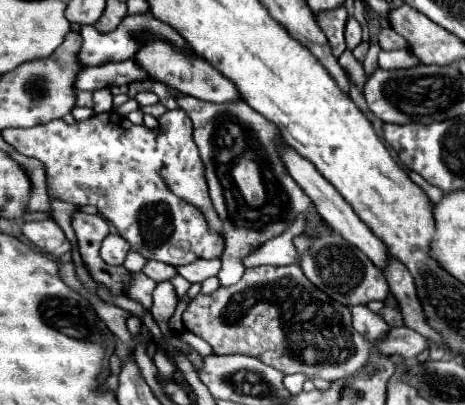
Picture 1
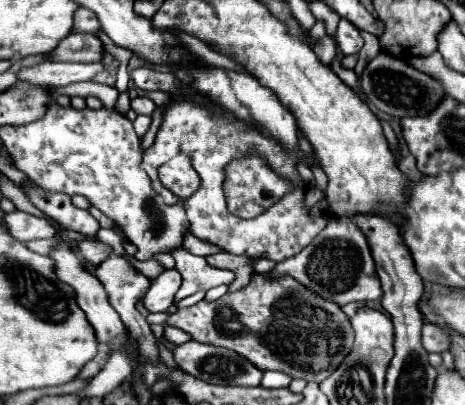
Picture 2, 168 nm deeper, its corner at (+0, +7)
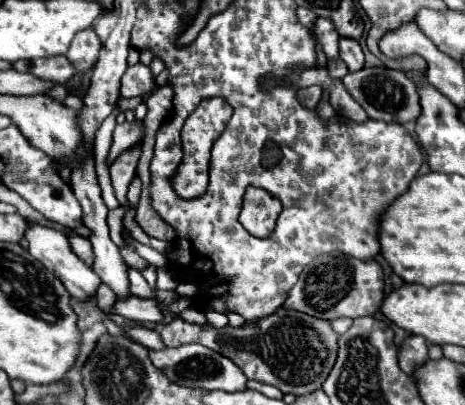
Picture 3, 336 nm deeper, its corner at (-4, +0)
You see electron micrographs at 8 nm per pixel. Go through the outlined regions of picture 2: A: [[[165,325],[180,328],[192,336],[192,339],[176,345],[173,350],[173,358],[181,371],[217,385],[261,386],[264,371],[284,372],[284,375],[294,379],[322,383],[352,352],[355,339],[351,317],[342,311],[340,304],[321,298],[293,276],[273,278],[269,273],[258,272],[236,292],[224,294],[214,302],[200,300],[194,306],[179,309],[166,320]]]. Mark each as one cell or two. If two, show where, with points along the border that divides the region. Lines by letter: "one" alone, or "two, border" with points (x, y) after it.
A: two, border (192, 339), (232, 349), (263, 371)

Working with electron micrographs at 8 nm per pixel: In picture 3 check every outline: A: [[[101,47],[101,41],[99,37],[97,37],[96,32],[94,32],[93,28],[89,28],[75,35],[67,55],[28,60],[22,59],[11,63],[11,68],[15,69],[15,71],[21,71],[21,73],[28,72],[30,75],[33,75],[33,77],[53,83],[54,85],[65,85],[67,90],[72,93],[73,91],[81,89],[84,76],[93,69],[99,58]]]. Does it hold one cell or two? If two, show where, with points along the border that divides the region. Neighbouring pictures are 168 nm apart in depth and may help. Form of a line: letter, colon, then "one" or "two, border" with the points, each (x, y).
A: two, border (65, 56), (73, 66), (72, 74), (65, 81), (65, 84)

